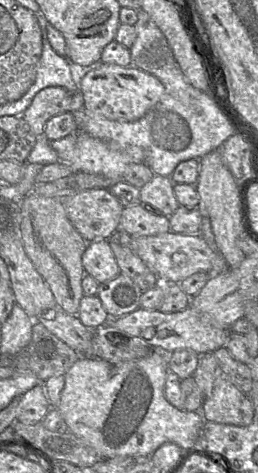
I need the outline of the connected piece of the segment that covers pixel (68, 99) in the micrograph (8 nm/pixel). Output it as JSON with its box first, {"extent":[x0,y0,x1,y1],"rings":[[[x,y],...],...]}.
{"extent":[21,87,84,136],"rings":[[[47,87],[39,91],[21,117],[29,125],[31,132],[39,136],[44,132],[46,122],[64,112],[83,109],[84,99],[79,91],[69,92],[63,87]]]}

